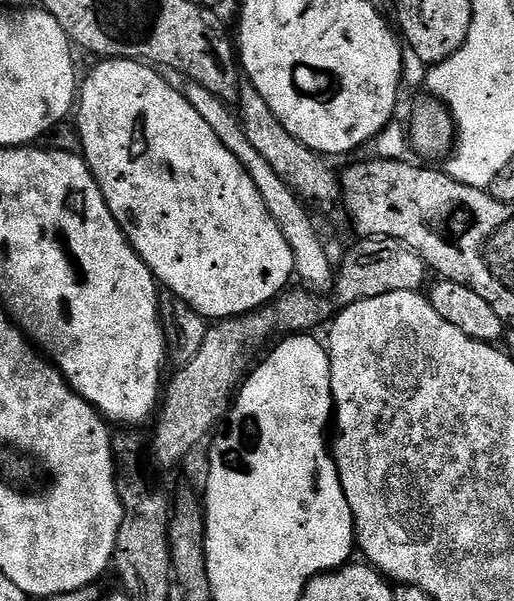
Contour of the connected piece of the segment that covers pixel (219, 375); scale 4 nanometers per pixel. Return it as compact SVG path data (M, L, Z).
M290 288L254 313L245 313L242 317L230 317L209 325L203 347L199 347L193 358L178 368L181 370L164 390L163 408L156 418L157 430L153 433L153 461L159 468L175 468L205 436L208 438L214 432L213 424L220 417L222 420L226 416L246 376L245 360L256 349L264 350L274 340L273 333L305 335L313 331L316 325L324 326L330 320L329 305L324 301L326 298L308 288L298 288Z

